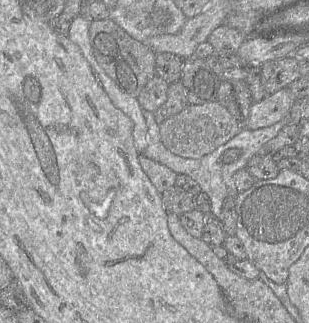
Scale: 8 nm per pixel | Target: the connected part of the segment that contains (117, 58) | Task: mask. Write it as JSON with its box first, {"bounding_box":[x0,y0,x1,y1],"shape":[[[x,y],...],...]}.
{"bounding_box":[89,19,155,98],"shape":[[[111,19],[92,20],[89,40],[95,60],[103,71],[127,94],[137,98],[155,73],[155,54],[144,43],[133,39]]]}

